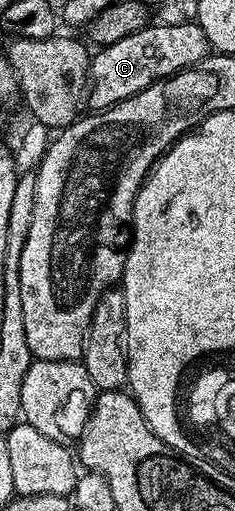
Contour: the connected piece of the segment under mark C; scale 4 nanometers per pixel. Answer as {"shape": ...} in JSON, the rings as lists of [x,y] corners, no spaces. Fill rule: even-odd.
{"shape":[[[198,21],[179,22],[176,26],[149,24],[141,32],[133,32],[133,36],[125,36],[125,40],[96,49],[90,55],[86,105],[91,105],[90,109],[95,112],[108,110],[129,96],[137,96],[137,92],[149,88],[149,84],[170,78],[189,66],[196,66],[208,54],[207,37]]]}

